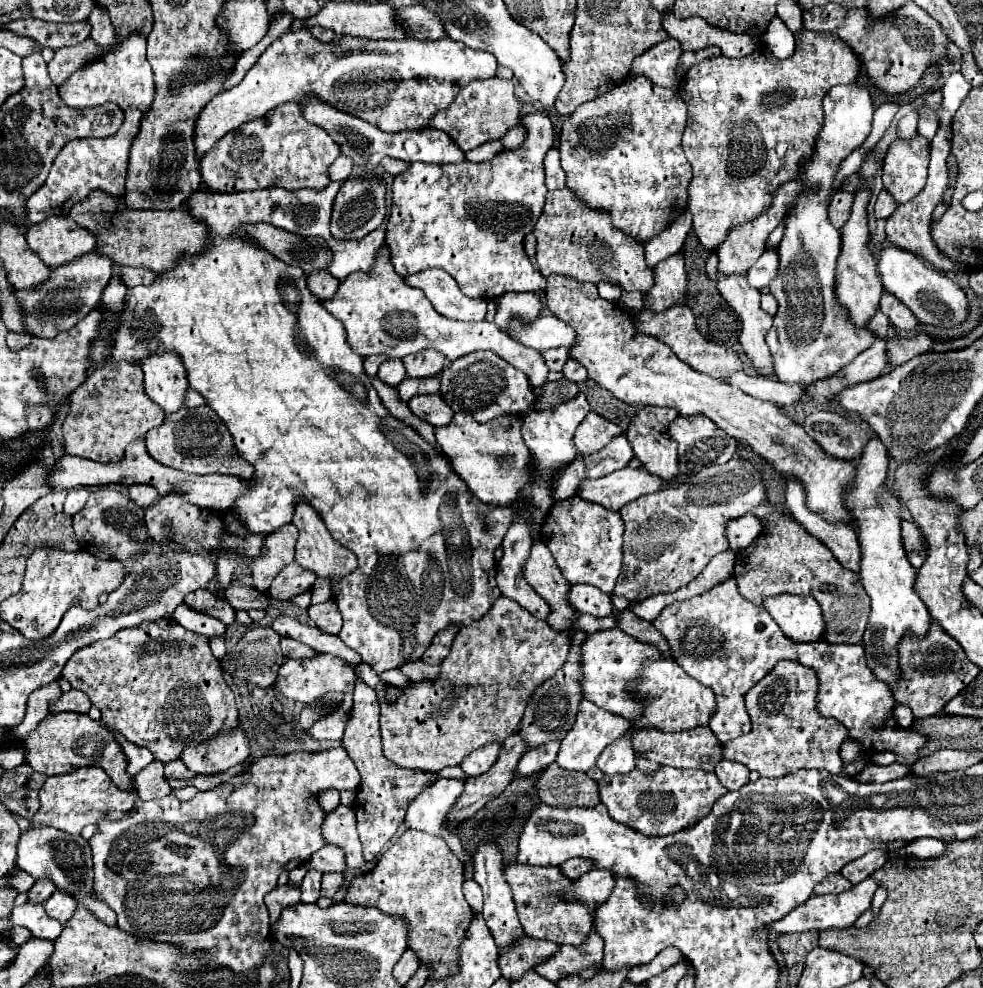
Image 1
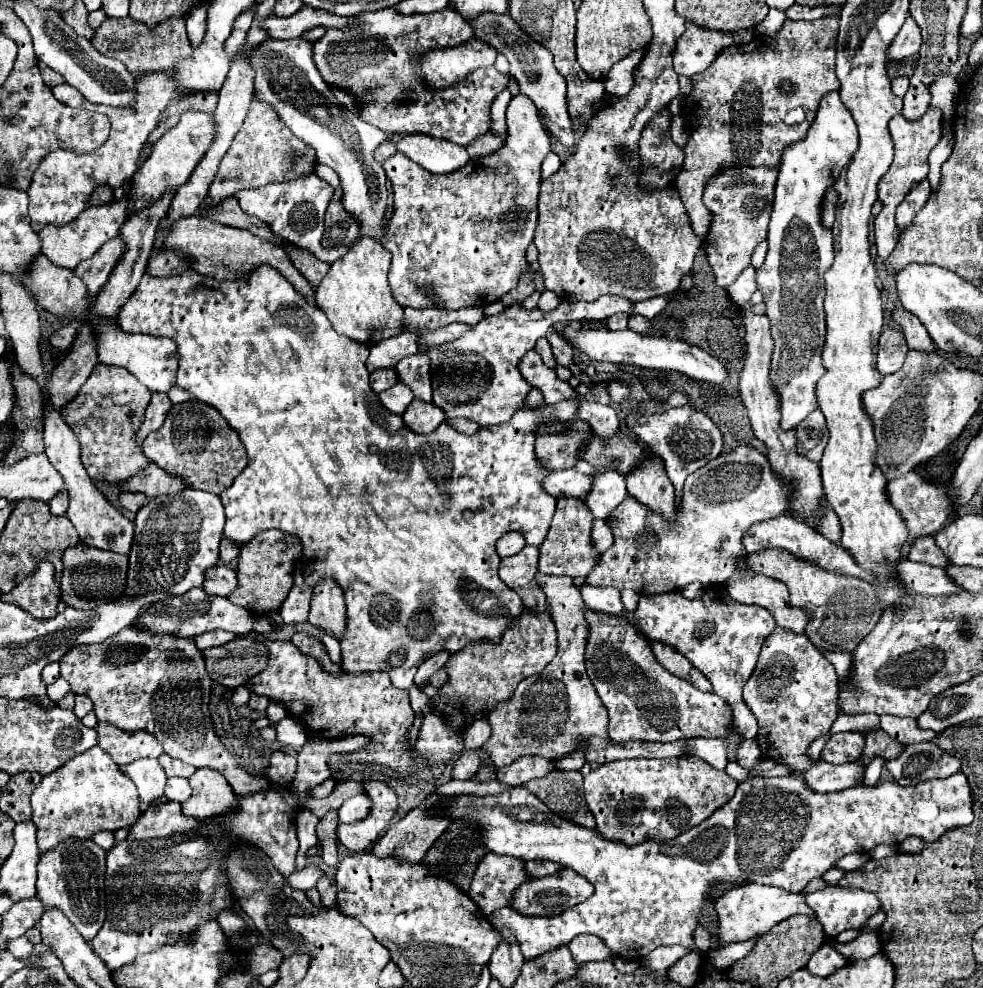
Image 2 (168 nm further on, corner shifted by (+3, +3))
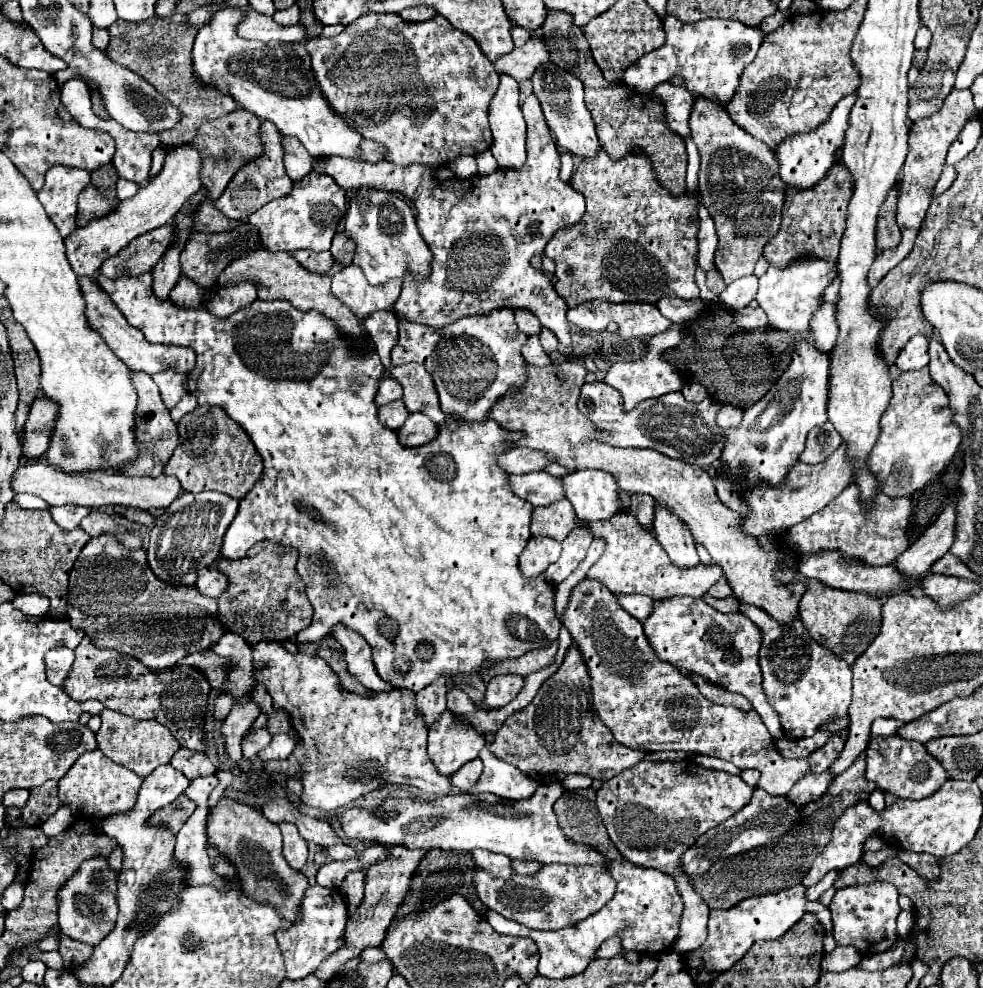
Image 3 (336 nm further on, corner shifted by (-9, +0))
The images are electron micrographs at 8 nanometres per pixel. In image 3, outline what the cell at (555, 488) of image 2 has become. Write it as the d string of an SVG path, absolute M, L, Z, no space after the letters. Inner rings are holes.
M540 471L540 473L528 473L528 475L512 475L512 491L516 495L524 497L526 501L532 501L532 505L550 505L566 497L564 483L560 477Z

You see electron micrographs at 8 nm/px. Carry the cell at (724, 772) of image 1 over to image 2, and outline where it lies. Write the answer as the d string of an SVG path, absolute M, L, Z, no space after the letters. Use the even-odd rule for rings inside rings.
M754 738L752 740L744 740L738 750L740 750L740 754L738 754L740 760L738 762L744 768L750 768L754 762L760 760L760 746L758 746L758 742Z

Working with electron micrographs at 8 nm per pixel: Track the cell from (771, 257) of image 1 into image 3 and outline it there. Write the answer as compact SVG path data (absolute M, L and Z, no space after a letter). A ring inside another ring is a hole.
M748 275L748 277L742 277L742 279L730 283L724 289L724 293L720 293L718 301L726 309L740 311L740 309L748 307L754 301L756 291L758 291L758 277L756 275Z

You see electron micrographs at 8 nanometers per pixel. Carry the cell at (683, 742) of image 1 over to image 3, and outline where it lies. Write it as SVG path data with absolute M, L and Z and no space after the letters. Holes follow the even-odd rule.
M572 643L566 651L564 663L550 679L542 683L534 701L504 721L496 733L498 739L490 745L492 753L498 759L518 767L524 775L538 783L562 781L568 773L584 773L592 779L610 779L626 767L642 761L646 751L634 751L620 745L609 728L600 721L596 711L592 711L590 697L592 689L588 667L580 655L580 647Z

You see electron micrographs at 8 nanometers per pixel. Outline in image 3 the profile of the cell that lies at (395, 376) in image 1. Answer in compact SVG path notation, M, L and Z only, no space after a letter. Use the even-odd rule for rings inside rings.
M384 377L384 379L380 381L380 387L378 387L376 405L382 407L382 405L392 403L392 401L396 401L396 399L400 399L400 397L402 397L402 385L400 385L396 379L392 379L392 377Z

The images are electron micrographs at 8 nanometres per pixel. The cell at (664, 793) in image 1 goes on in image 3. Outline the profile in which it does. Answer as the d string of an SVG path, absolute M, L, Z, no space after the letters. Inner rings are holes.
M640 761L638 765L624 769L616 777L602 783L596 793L596 805L606 831L620 851L620 855L636 865L662 869L672 873L678 881L684 897L684 917L676 939L676 953L698 949L708 937L710 909L704 899L692 889L688 879L680 871L680 855L700 835L714 829L734 813L738 813L752 797L754 787L746 785L740 775L726 771L704 769L694 761Z

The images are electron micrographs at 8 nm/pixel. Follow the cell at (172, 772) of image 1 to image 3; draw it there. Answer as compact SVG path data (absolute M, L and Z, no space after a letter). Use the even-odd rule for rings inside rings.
M184 747L174 753L170 765L174 769L178 769L180 773L184 773L188 779L210 777L216 773L216 767L212 765L212 761L204 753L196 753L196 751L190 751Z

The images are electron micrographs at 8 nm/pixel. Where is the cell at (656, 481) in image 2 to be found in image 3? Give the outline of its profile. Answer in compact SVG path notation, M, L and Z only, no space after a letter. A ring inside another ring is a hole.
M654 505L654 535L660 541L660 545L666 549L668 557L678 567L692 567L698 565L698 553L692 539L692 533L688 531L688 525L680 521L674 513L670 513L664 505Z

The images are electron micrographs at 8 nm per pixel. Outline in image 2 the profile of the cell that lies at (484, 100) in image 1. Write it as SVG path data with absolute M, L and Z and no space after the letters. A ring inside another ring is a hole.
M384 8L376 12L360 12L356 14L356 26L344 26L344 28L328 28L326 34L314 42L314 62L320 70L324 82L328 86L340 86L340 90L350 90L348 94L360 96L360 118L380 130L384 130L390 136L400 134L426 134L440 140L450 140L460 146L468 146L478 136L484 136L490 130L490 104L494 96L506 88L508 76L500 74L494 66L474 70L468 74L468 78L436 92L430 86L424 86L424 76L420 74L416 56L422 56L428 50L438 48L452 48L458 46L458 42L468 42L474 38L472 26L460 18L458 12L444 8L432 14L400 14L394 8Z

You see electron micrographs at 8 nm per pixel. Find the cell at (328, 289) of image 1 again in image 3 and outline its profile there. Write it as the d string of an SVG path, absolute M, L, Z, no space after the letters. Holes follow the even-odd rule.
M296 251L292 253L292 257L302 265L306 267L308 271L312 273L320 273L320 275L326 275L332 265L334 265L334 257L330 251L324 251L324 253L314 253L314 251Z

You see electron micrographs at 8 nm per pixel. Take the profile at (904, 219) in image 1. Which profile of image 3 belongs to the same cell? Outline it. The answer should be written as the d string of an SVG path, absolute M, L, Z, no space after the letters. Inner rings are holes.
M944 167L944 171L942 171L942 175L940 175L940 179L938 179L938 183L936 183L936 187L934 187L934 193L932 193L932 195L934 195L934 197L942 195L942 193L952 185L954 177L956 177L954 167Z

